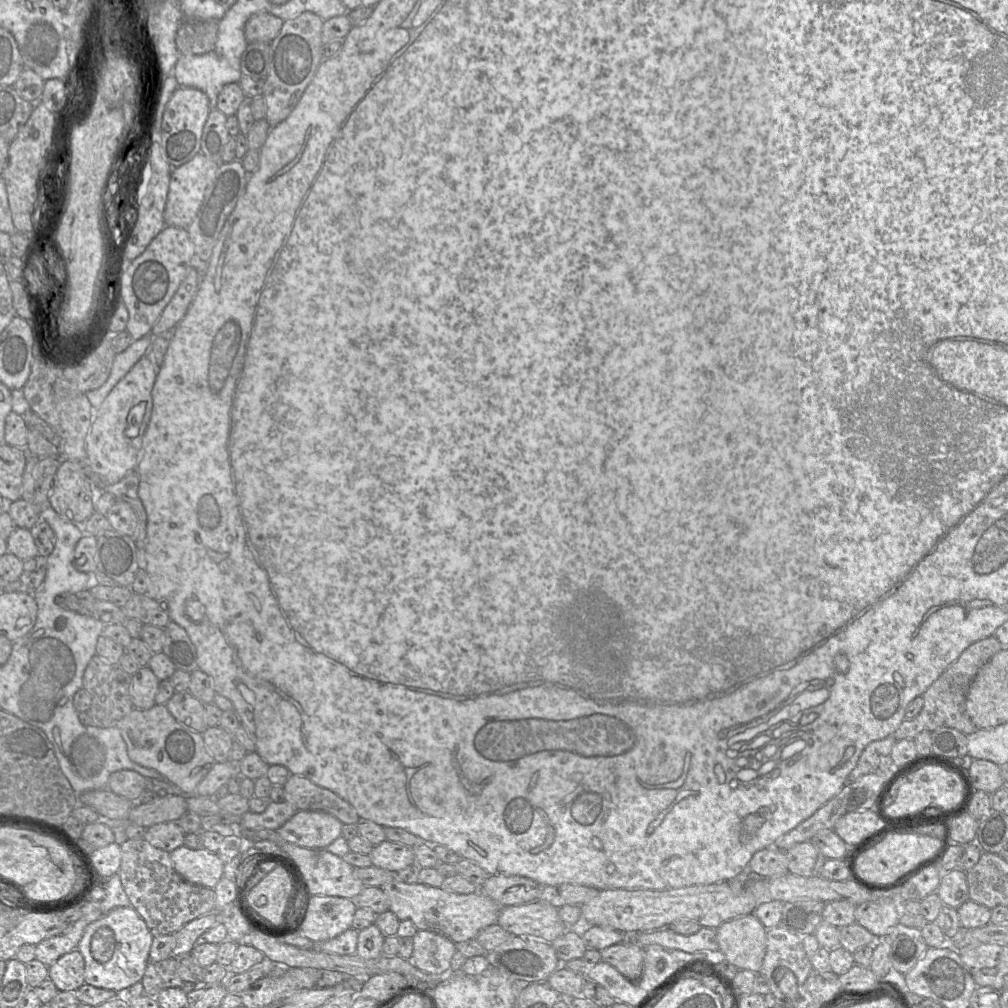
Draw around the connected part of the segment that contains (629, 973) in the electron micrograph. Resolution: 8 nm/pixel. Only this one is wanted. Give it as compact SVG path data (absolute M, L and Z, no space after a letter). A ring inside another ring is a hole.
M622 942L600 951L601 961L616 968L630 980L638 980L643 972L645 948L634 942Z

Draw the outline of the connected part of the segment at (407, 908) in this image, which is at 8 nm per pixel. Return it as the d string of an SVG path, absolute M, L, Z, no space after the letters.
M393 879L380 886L389 900L389 910L400 921L411 920L418 930L440 933L455 944L475 939L487 926L497 923L503 907L483 893L457 894L425 884L407 884Z

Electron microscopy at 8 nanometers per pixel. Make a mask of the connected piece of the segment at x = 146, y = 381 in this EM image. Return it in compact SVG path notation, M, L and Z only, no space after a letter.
M144 355L95 409L86 437L86 466L92 475L99 478L99 485L115 484L137 468L151 417L152 389L159 367Z

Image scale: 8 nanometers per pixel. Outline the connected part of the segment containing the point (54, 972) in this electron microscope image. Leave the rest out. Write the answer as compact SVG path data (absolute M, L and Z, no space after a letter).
M76 948L48 967L48 978L58 991L72 992L82 986L84 981L84 958Z

